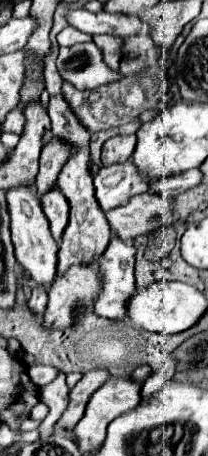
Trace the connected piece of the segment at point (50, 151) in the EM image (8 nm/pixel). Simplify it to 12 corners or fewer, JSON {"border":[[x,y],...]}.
{"border":[[53,136],[41,150],[35,178],[41,196],[53,188],[73,156],[69,142]]}

